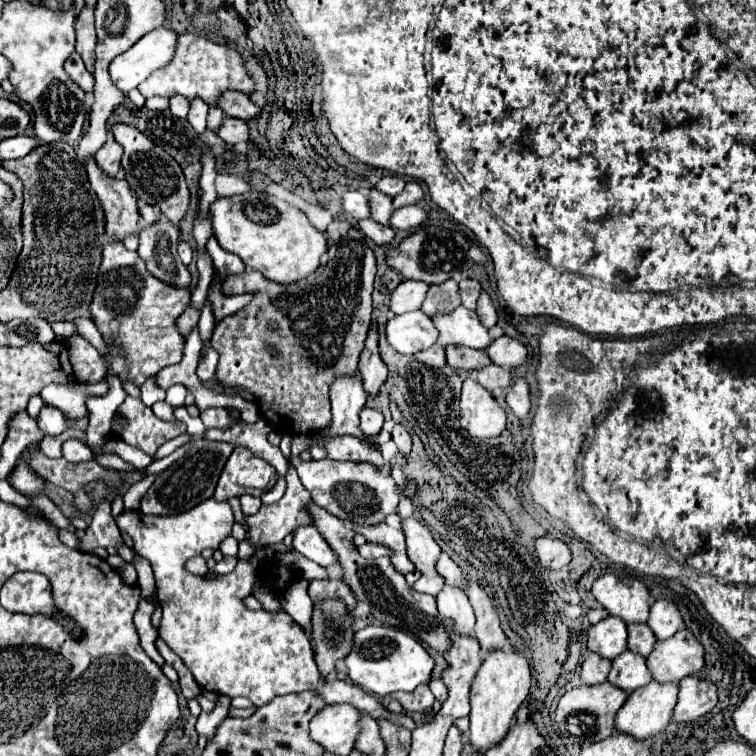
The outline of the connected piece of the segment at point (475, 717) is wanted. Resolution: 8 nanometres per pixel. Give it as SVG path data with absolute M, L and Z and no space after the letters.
M514 649L490 651L470 689L470 743L476 753L486 753L498 745L506 731L510 731L518 707L524 703L530 691L530 669L528 661Z

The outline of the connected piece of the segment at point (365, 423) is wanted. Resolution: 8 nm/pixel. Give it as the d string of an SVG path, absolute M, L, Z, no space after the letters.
M364 409L360 413L360 427L362 427L362 433L364 435L370 435L370 437L376 437L382 429L382 423L384 423L384 415L376 409Z

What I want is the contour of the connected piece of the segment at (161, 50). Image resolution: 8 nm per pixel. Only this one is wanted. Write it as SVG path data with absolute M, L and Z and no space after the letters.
M158 27L146 33L136 45L110 63L108 71L112 83L122 93L138 87L152 71L164 67L172 59L176 39L178 33L170 27Z

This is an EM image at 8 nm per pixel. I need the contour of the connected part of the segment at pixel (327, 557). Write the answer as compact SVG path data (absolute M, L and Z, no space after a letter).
M314 525L298 527L298 531L292 531L292 551L302 553L304 557L322 567L336 563L334 551L328 547L328 543L322 539Z

